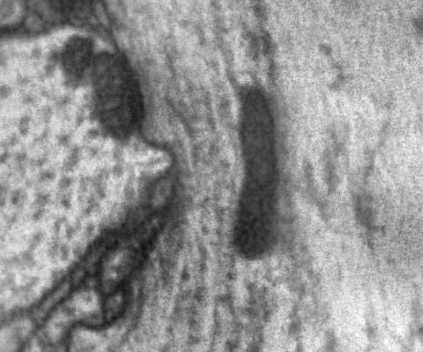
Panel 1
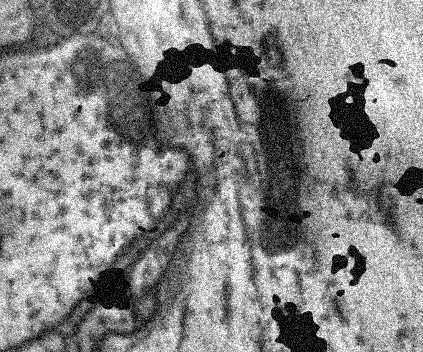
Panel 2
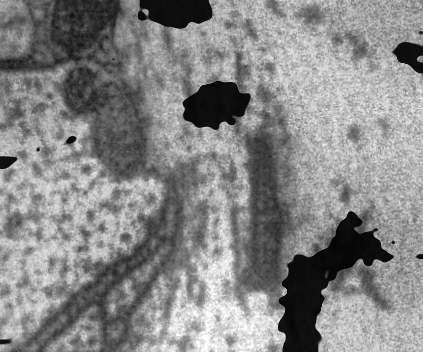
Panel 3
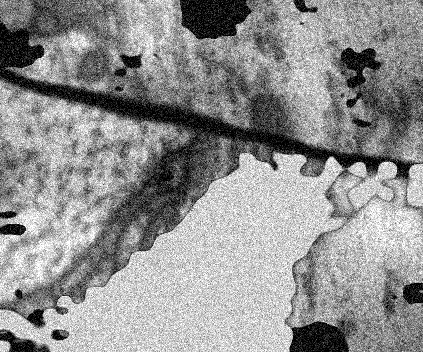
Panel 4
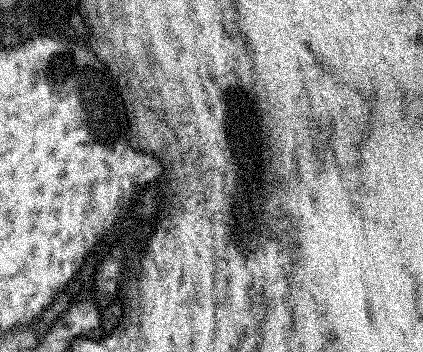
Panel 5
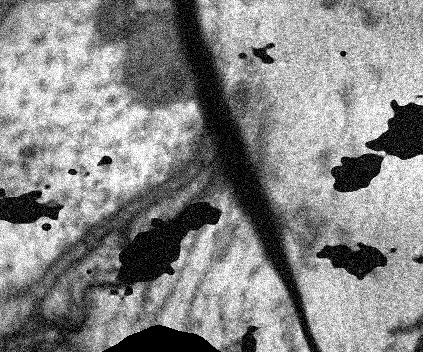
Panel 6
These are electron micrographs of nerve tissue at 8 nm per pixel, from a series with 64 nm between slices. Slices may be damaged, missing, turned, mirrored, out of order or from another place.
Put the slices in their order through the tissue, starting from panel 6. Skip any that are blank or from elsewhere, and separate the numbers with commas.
6, 3, 2, 1, 5, 4

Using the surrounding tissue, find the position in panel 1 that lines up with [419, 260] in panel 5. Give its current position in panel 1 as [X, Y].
[422, 271]

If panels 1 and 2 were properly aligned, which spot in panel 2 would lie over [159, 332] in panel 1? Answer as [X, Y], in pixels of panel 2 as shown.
[189, 333]

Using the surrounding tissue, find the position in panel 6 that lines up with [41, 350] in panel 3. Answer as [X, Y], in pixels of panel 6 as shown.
[57, 278]

